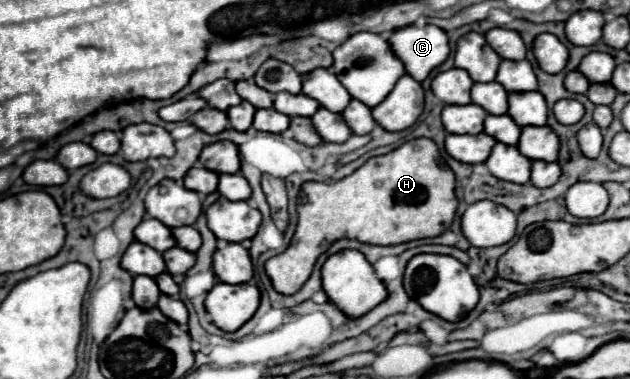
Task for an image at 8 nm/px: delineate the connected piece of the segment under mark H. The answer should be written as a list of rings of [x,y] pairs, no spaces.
[[[426,137],[412,139],[386,155],[370,157],[360,169],[356,169],[352,175],[340,181],[334,181],[334,183],[308,181],[302,185],[298,197],[300,197],[298,199],[298,227],[296,227],[294,239],[284,253],[266,261],[266,273],[272,279],[274,289],[284,295],[296,293],[308,281],[316,259],[324,253],[324,239],[328,243],[334,243],[338,239],[348,237],[348,239],[358,239],[362,243],[372,243],[372,245],[400,245],[414,239],[434,237],[450,227],[454,219],[454,211],[458,207],[456,195],[454,195],[454,173],[444,163],[438,151],[438,145]]]

